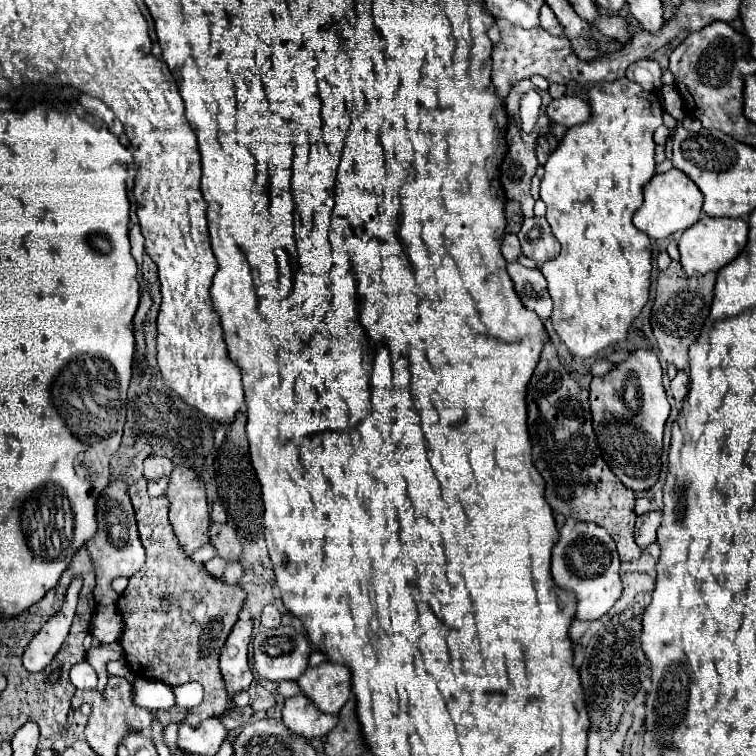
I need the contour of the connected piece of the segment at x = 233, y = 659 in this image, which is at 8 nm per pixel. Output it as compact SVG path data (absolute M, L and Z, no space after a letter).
M238 619L232 633L226 639L226 645L220 653L220 669L230 693L230 699L250 687L254 675L248 661L248 647L252 637L252 619Z

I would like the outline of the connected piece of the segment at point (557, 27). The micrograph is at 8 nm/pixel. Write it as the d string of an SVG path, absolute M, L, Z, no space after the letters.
M544 3L542 5L542 9L540 9L540 27L542 29L546 29L550 35L554 35L554 37L560 37L562 35L562 25L558 23L558 19L554 17L554 13L552 13L552 9Z

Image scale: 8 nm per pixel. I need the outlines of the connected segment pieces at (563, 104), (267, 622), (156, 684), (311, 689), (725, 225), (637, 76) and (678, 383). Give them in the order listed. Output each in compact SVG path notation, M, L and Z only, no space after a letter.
M560 97L550 101L550 105L546 107L546 115L552 123L572 127L590 119L590 107L580 97Z
M266 605L262 611L262 625L264 627L280 627L280 613L274 605Z
M136 679L134 681L134 703L138 707L146 707L150 711L158 709L170 709L176 705L176 697L172 693L172 687L162 681L146 681Z
M324 661L318 667L308 667L308 671L298 679L302 693L318 705L324 713L338 713L348 701L352 691L350 669L338 663Z
M702 215L696 225L686 229L678 239L680 263L688 277L700 277L728 265L744 249L748 239L748 223L744 219L712 219Z
M654 59L636 61L634 65L630 65L626 70L626 77L630 81L636 81L636 83L642 85L643 89L648 89L648 91L652 91L654 87L656 87L656 91L660 91L660 87L662 87L660 75L662 75L660 65Z
M678 371L678 375L672 379L670 387L672 387L672 397L674 397L674 401L676 401L676 403L682 403L682 399L684 399L686 393L688 393L688 373Z

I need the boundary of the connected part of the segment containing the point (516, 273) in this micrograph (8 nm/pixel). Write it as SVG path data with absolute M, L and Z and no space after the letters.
M508 263L506 271L514 283L514 291L522 305L534 311L540 319L548 319L552 313L552 301L546 289L546 279L538 269L526 269L520 263Z

